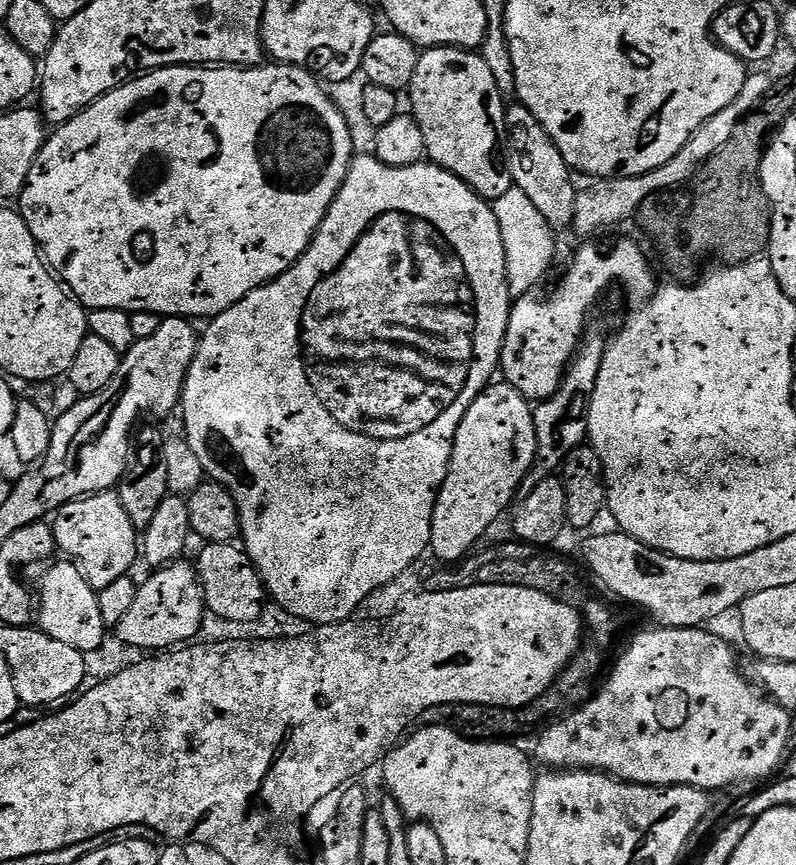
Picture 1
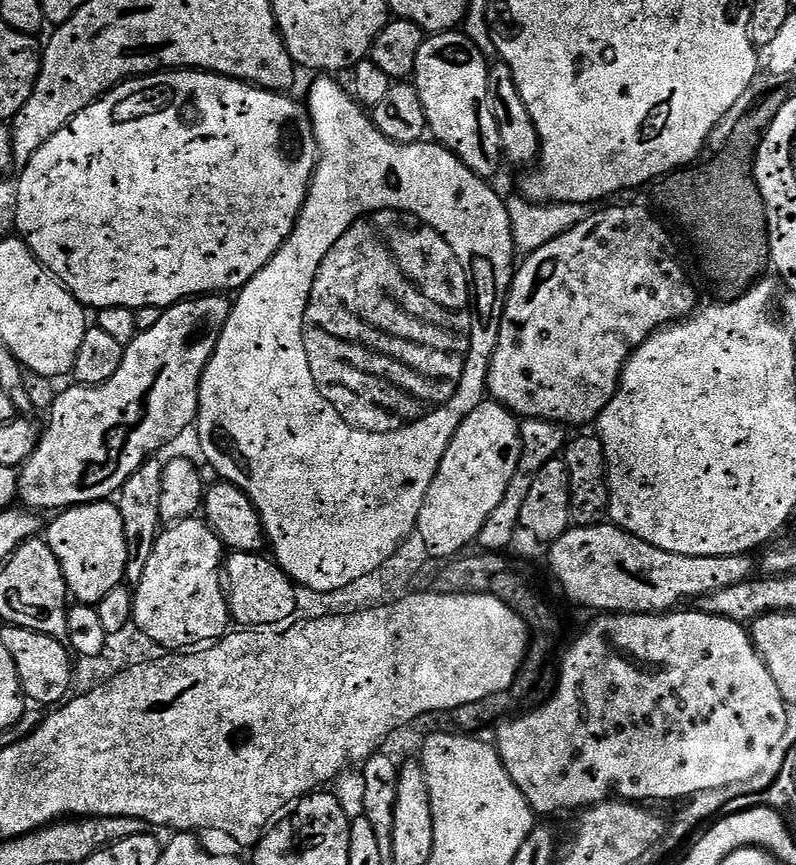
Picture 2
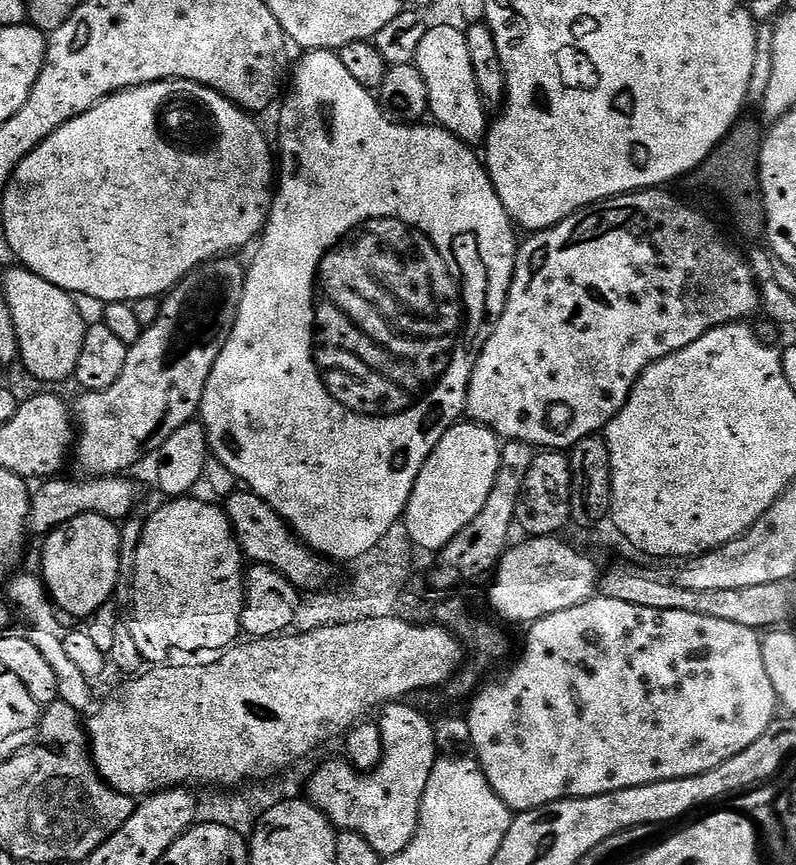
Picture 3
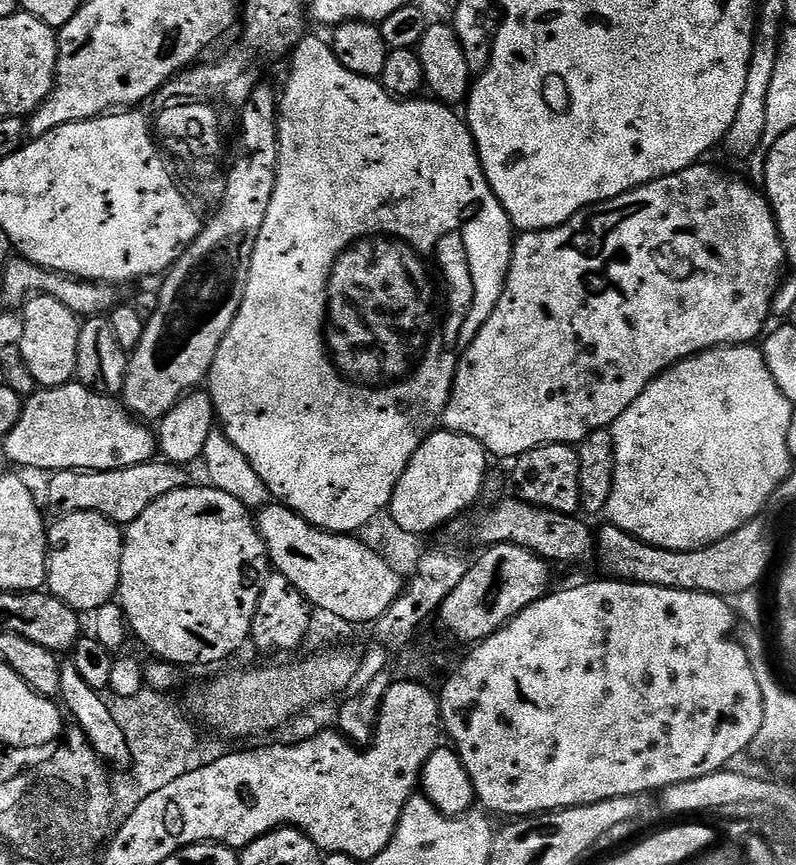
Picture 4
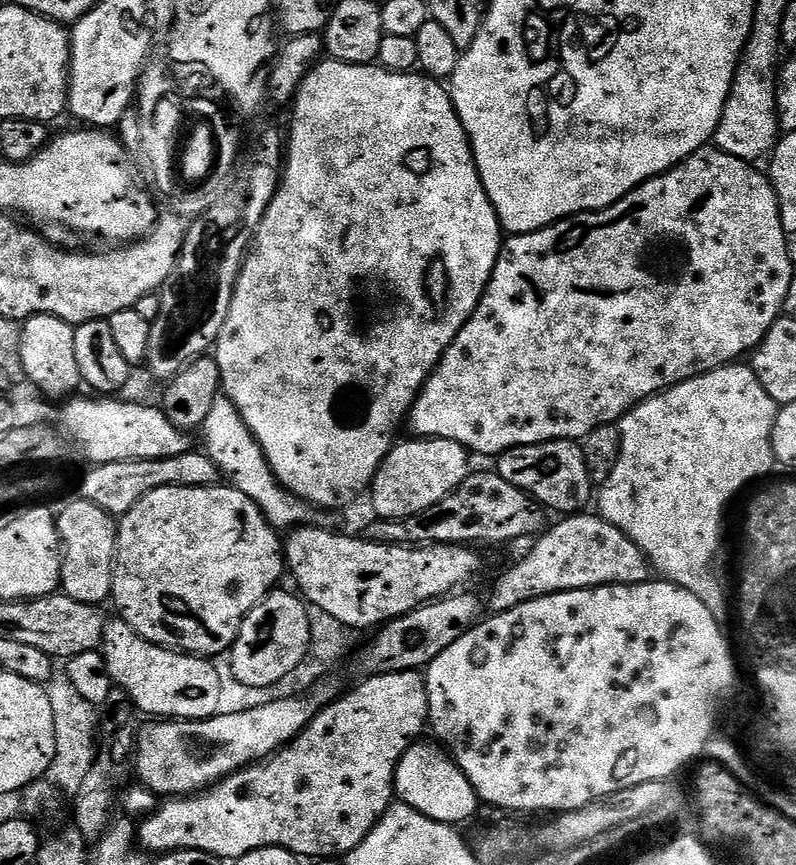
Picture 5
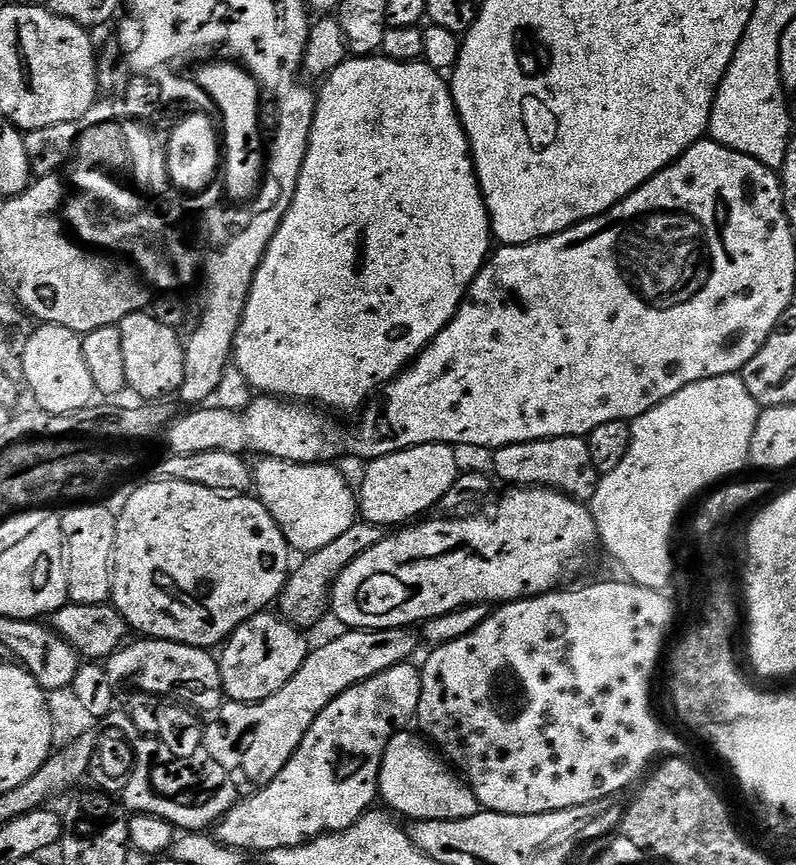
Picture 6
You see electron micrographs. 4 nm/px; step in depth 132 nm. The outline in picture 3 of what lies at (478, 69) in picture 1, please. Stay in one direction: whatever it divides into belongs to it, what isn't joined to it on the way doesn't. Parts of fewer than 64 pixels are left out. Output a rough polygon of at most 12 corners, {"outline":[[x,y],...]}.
{"outline":[[429,28],[414,63],[431,119],[464,144],[485,143],[465,30]]}

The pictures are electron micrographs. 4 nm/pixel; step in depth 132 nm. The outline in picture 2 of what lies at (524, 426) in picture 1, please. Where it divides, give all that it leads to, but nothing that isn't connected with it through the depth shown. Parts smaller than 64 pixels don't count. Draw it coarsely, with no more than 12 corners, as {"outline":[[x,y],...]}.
{"outline":[[485,399],[461,422],[416,532],[463,553],[518,470],[520,420]]}

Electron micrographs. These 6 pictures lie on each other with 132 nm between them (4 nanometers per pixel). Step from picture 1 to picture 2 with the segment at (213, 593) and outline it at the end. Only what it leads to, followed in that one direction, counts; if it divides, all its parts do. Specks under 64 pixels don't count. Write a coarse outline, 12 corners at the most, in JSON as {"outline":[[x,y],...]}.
{"outline":[[260,552],[226,560],[230,616],[268,630],[292,613],[290,578]]}

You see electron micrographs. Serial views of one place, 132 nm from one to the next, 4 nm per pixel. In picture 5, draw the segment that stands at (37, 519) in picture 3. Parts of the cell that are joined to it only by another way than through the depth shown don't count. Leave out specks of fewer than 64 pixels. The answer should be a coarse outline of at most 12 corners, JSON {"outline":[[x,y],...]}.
{"outline":[[203,450],[97,464],[79,495],[114,518],[162,486],[215,488]]}

